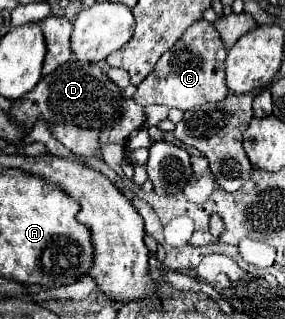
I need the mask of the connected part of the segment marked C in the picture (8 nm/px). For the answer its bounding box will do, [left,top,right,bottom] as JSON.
[133,20,229,110]

